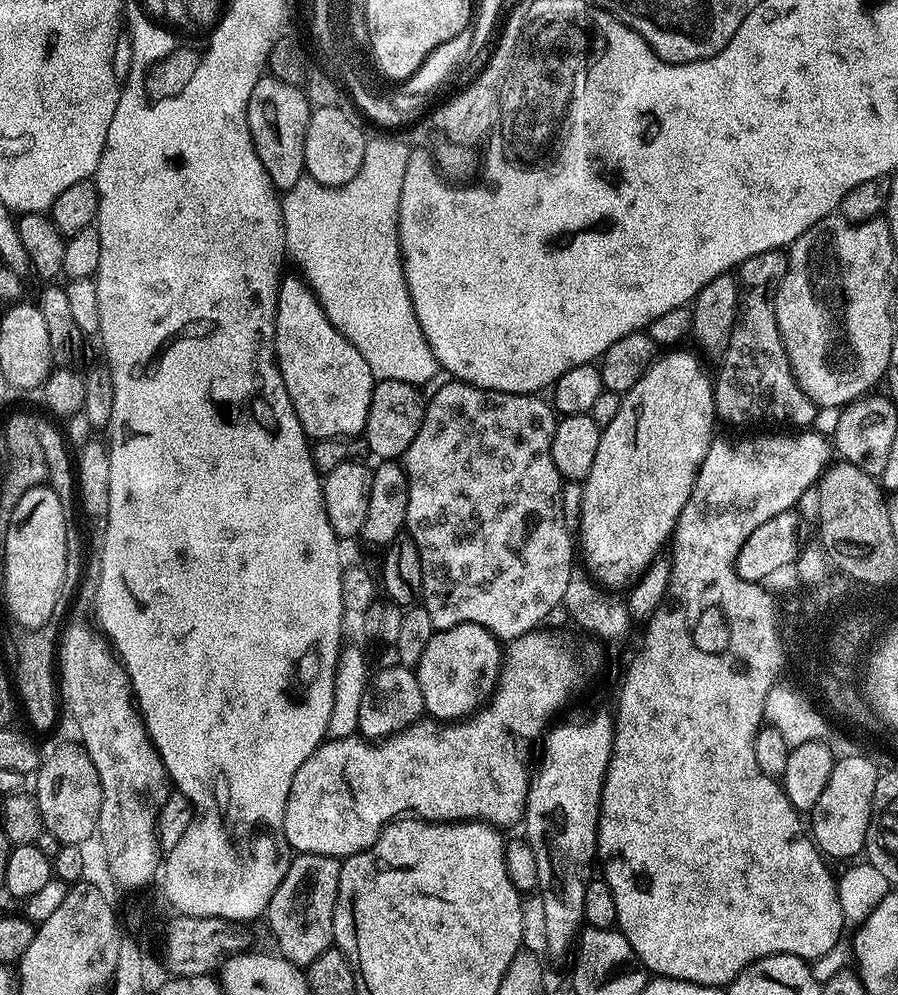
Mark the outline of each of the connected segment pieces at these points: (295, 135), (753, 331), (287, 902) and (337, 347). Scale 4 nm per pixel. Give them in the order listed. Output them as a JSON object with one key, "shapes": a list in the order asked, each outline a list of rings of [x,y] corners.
{"shapes":[[[[261,76],[254,86],[254,94],[250,94],[248,129],[254,142],[254,150],[258,150],[258,158],[262,158],[262,166],[266,166],[266,174],[270,174],[270,182],[277,193],[289,192],[306,175],[304,155],[309,115],[310,103],[304,96],[304,89],[288,85],[277,76]]],[[[775,248],[746,258],[738,269],[740,282],[740,313],[736,316],[734,330],[730,330],[730,342],[719,357],[720,369],[714,372],[716,415],[721,421],[733,424],[740,430],[752,430],[755,424],[777,424],[780,430],[804,430],[816,424],[818,406],[798,386],[776,317],[776,291],[782,278],[788,273],[787,251]]],[[[309,852],[293,855],[286,878],[282,878],[278,890],[274,890],[268,903],[266,921],[280,947],[277,948],[279,955],[285,956],[291,964],[306,966],[314,962],[318,954],[333,947],[332,927],[340,866],[341,861],[334,856]]],[[[285,275],[276,290],[276,364],[290,402],[302,422],[302,430],[313,441],[326,438],[356,438],[363,433],[370,410],[374,377],[366,358],[326,318],[308,281],[299,275]]]]}

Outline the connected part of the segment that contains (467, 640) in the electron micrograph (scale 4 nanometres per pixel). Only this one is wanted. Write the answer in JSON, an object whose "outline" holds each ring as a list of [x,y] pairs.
{"outline":[[[459,624],[432,633],[415,673],[422,690],[425,713],[441,722],[460,722],[488,704],[502,667],[502,644],[477,624]]]}

